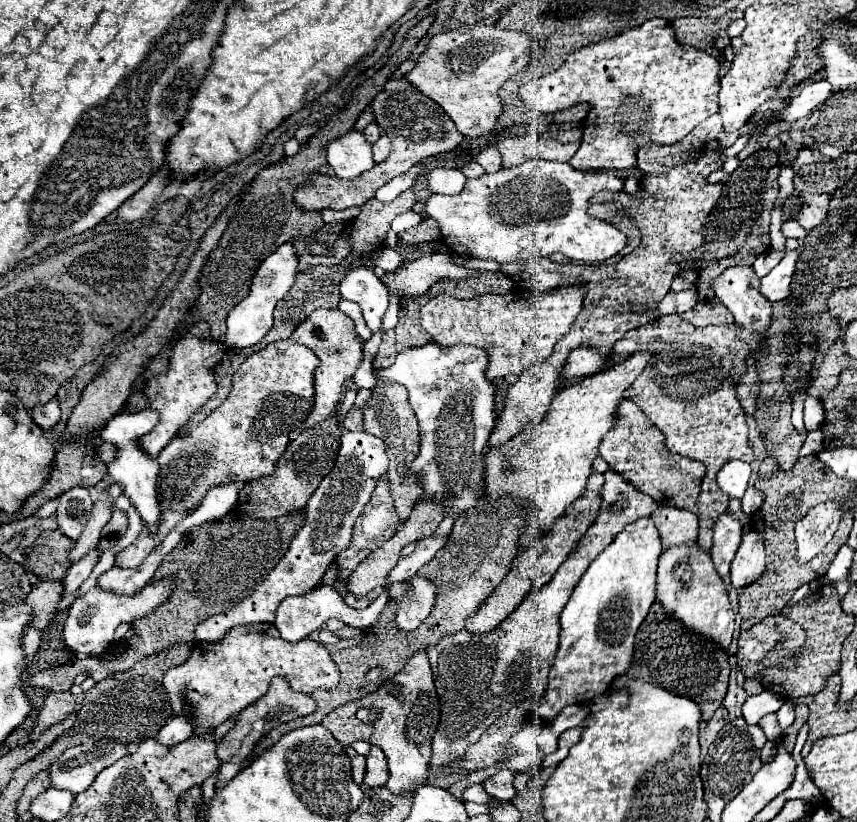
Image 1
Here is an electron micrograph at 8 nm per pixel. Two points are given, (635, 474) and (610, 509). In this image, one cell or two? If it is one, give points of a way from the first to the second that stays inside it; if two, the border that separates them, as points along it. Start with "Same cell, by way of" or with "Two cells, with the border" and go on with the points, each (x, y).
Two cells, with the border (610, 468), (619, 473), (636, 490), (652, 497), (658, 506)

